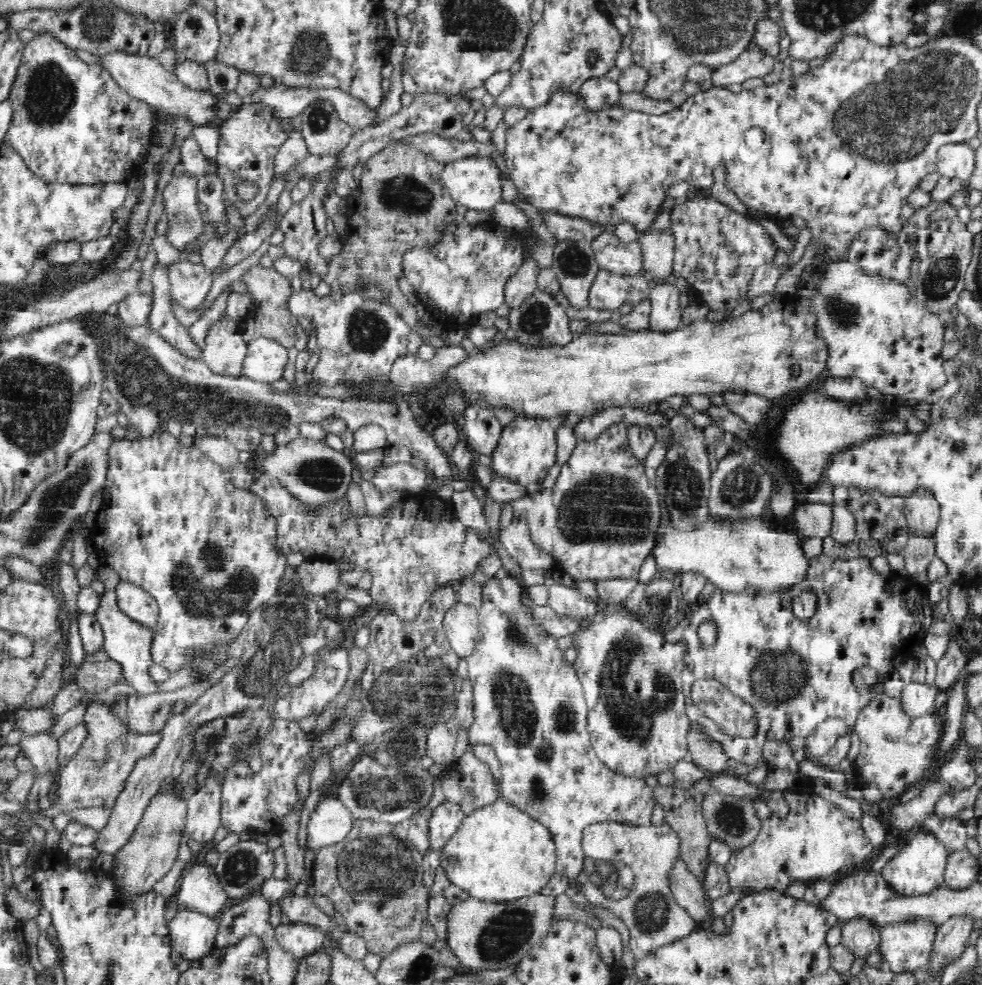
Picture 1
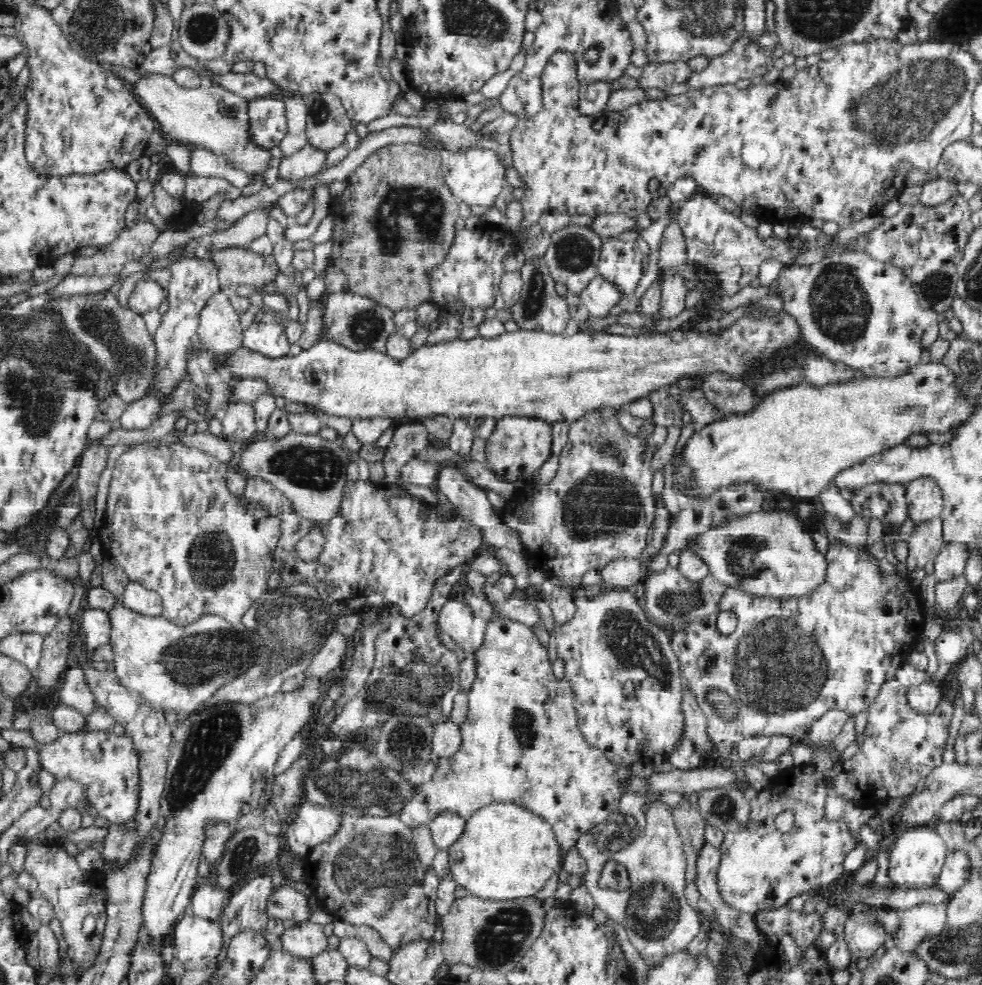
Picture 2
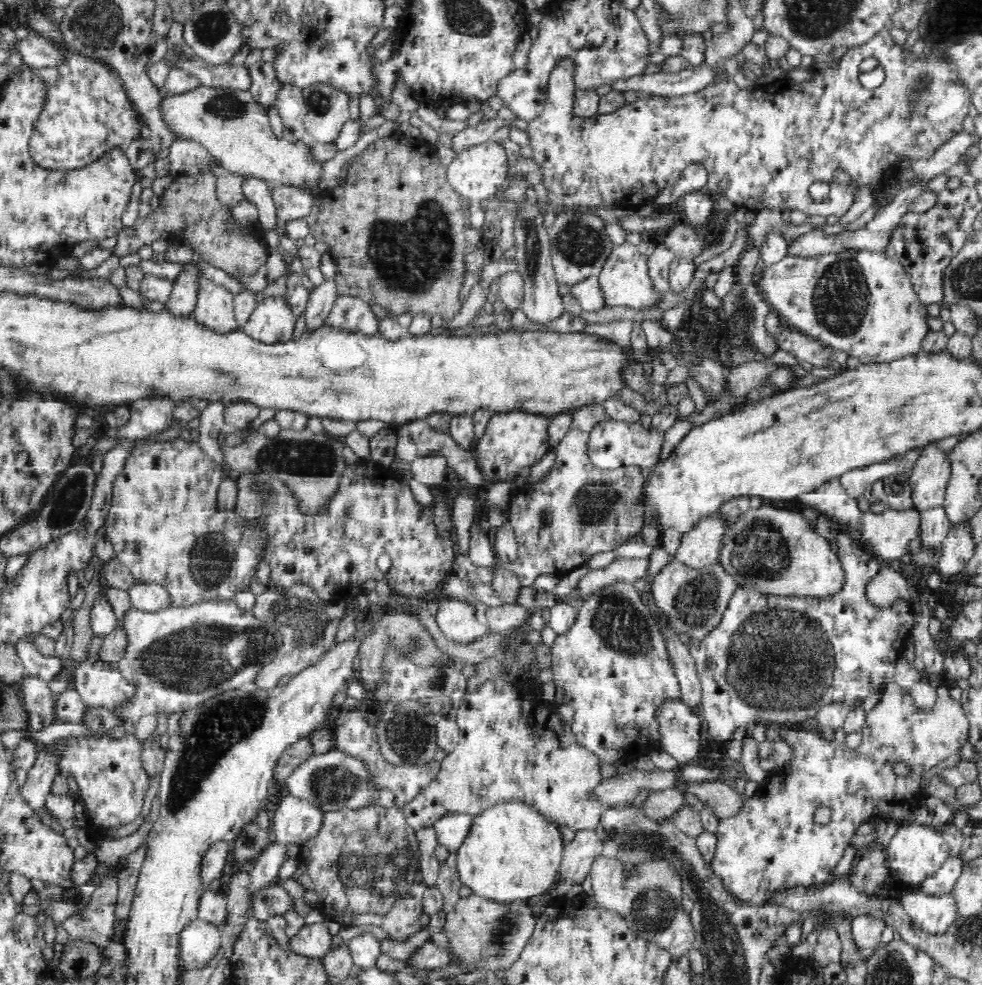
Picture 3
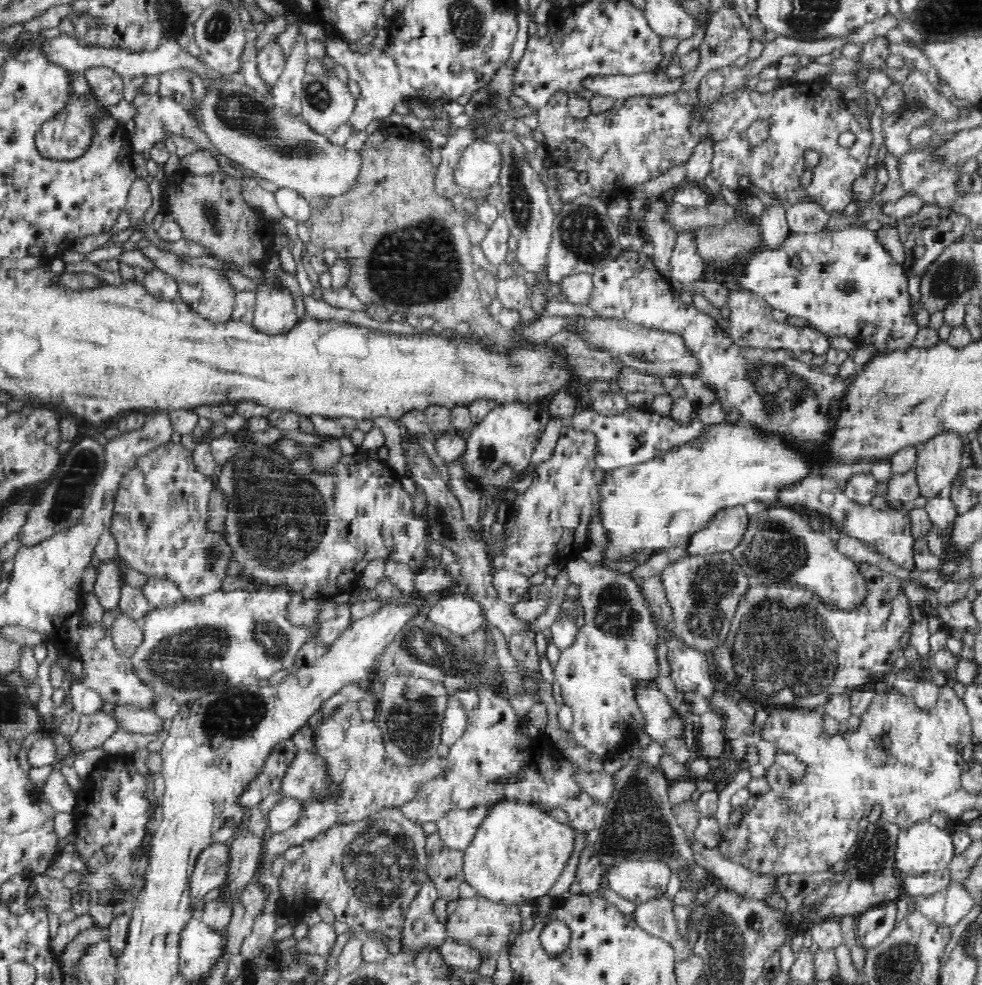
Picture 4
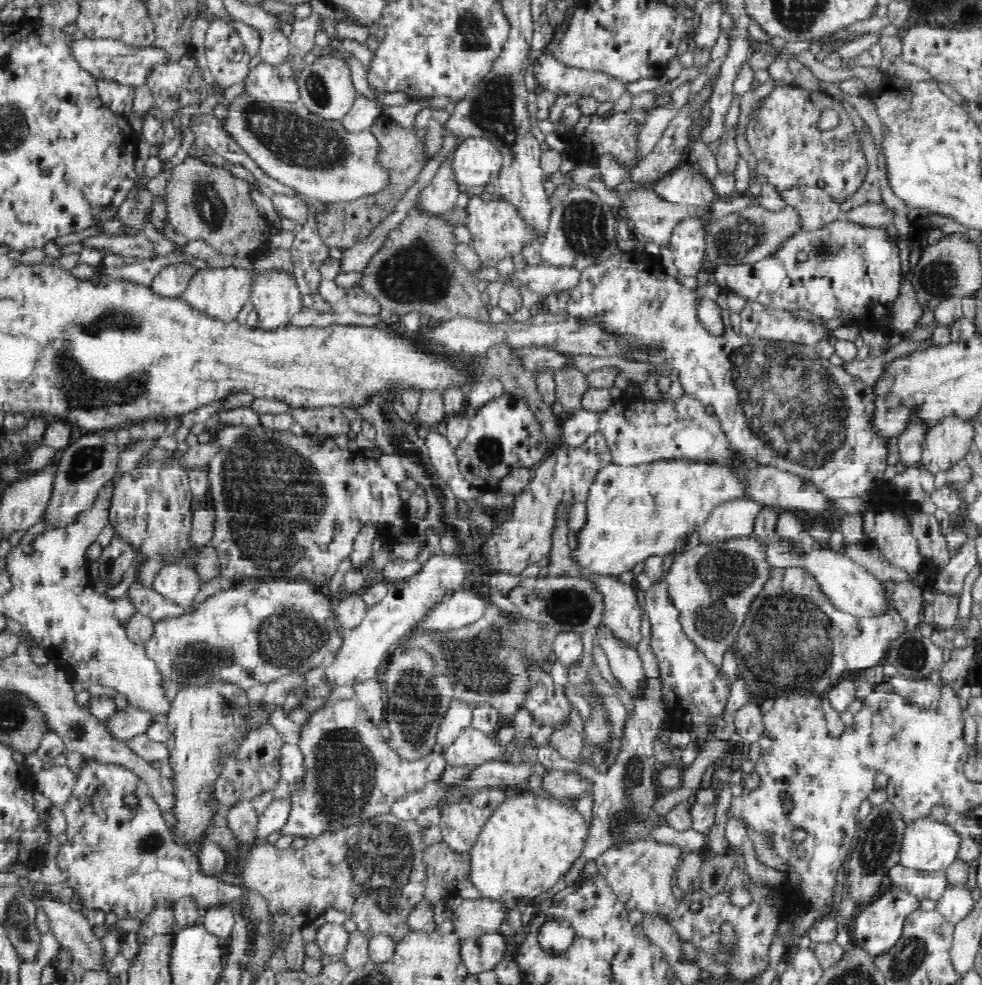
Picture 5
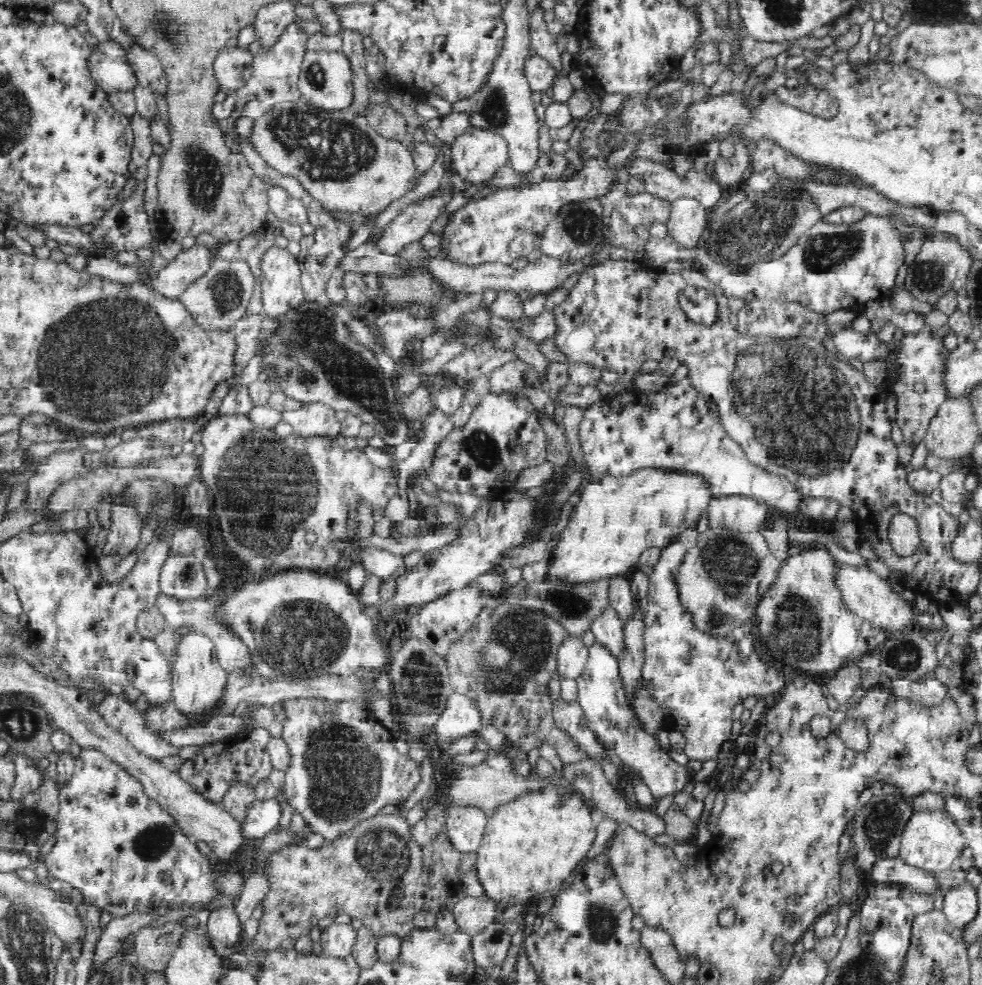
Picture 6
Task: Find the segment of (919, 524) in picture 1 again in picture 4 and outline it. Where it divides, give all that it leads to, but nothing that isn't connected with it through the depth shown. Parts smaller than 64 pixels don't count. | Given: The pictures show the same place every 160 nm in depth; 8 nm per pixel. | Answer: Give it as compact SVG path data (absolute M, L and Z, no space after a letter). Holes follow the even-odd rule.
M942 432L917 446L916 479L924 500L931 499L939 490L956 482L965 454L962 437L958 432Z

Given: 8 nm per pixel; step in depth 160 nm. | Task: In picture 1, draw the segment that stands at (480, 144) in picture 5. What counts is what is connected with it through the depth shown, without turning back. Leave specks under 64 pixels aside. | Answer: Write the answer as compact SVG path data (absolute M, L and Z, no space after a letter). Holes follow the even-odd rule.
M489 153L484 155L468 155L464 158L454 159L452 162L445 163L444 165L445 167L441 173L443 185L448 189L450 196L467 209L478 211L490 210L498 202L503 201L502 172Z

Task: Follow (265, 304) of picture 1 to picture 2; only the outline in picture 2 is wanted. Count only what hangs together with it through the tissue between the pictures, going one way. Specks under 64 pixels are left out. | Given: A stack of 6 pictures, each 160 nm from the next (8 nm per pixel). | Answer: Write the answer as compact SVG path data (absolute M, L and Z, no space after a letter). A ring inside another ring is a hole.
M208 238L200 239L200 243L207 245L207 259L215 266L216 280L221 288L229 284L247 284L260 289L274 282L279 274L273 255L262 256L242 246L218 247L214 251Z

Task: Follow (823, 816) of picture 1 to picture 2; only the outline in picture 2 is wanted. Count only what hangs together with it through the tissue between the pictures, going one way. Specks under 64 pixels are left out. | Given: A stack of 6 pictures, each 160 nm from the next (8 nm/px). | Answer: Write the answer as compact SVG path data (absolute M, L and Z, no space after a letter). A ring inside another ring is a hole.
M896 679L885 682L872 706L866 710L864 741L858 744L857 752L848 763L838 761L834 766L818 766L818 762L806 762L805 766L793 765L776 778L770 779L768 788L762 789L756 798L749 801L749 817L745 827L737 831L726 831L720 843L722 856L717 878L722 901L738 913L756 916L763 911L783 908L792 898L800 894L816 893L818 888L840 879L845 872L842 862L846 854L858 846L858 840L850 833L846 818L823 821L828 790L836 792L842 800L862 807L878 802L884 804L888 800L903 798L915 792L917 782L944 760L954 705L954 701L942 697L938 710L930 714L920 714L908 704L907 687L902 686ZM788 809L790 814L794 814L794 824L788 832L780 832L774 825L774 819Z

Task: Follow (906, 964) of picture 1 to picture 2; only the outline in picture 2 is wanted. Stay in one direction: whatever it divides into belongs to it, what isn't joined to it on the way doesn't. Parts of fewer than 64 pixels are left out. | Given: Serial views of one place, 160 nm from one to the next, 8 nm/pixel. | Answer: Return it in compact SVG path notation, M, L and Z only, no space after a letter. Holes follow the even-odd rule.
M920 903L900 913L899 932L894 935L896 947L914 951L918 941L932 939L947 926L947 903Z

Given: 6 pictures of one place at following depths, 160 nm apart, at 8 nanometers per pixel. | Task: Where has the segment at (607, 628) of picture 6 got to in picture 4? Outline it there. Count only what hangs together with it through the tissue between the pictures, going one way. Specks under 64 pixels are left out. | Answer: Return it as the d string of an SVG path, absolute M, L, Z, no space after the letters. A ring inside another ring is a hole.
M634 679L633 691L644 720L644 730L654 741L684 737L686 722L668 702L652 679Z

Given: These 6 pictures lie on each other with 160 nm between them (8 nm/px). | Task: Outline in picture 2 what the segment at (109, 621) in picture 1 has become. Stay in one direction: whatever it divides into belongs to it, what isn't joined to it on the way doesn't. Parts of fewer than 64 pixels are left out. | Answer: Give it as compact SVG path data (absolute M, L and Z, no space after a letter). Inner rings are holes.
M118 602L108 613L112 623L109 641L114 656L112 672L128 692L138 693L143 702L162 711L173 710L179 715L192 713L198 706L206 704L225 683L248 672L262 660L259 657L260 636L241 620L232 623L218 613L204 613L180 625L164 614L140 614L126 608L122 602Z

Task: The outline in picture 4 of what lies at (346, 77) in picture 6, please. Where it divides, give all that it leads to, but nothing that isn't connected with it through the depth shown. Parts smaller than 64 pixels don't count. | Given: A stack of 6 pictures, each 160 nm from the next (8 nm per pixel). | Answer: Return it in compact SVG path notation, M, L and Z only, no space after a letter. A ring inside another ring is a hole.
M307 72L301 94L300 115L312 129L326 135L351 118L357 102L346 82L330 73Z

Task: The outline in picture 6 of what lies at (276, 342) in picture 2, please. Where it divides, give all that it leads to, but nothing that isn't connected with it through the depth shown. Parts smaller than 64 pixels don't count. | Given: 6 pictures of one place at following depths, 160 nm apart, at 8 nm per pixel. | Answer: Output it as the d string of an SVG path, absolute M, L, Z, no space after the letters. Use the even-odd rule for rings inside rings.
M272 245L262 256L262 313L269 318L300 306L305 299L298 259L287 248Z

